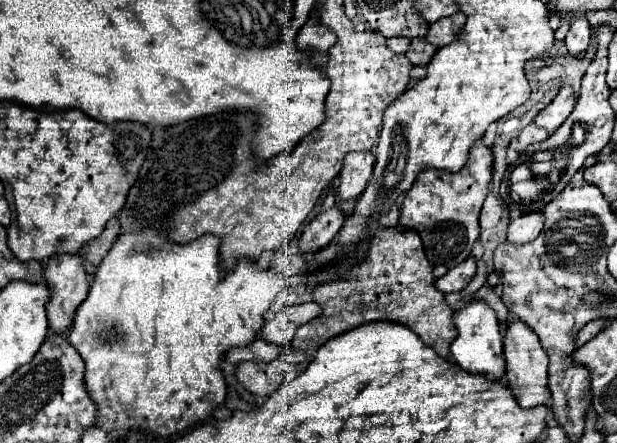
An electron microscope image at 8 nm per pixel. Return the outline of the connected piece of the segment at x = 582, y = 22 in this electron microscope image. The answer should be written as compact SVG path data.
M578 17L570 23L570 31L566 35L566 47L572 55L588 49L588 43L590 43L590 23L586 17Z

